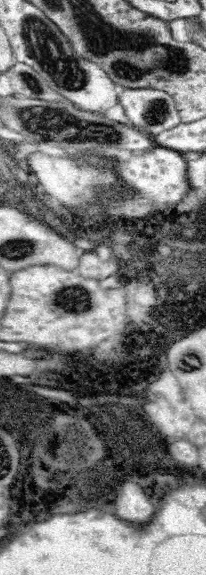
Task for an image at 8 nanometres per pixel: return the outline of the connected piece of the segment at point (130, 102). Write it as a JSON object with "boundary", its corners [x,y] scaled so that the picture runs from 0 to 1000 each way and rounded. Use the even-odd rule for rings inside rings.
{"boundary":[[[602,155],[578,179],[636,217],[752,238],[879,212],[854,179],[786,158]]]}

